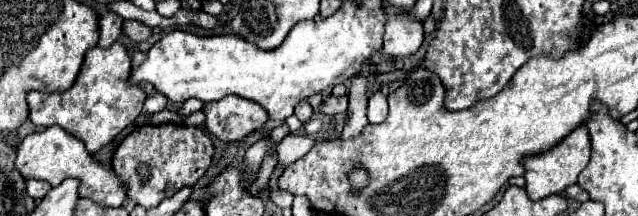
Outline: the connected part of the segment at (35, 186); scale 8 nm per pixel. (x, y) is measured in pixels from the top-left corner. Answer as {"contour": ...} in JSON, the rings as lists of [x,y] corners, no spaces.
{"contour":[[[26,180],[26,192],[34,198],[34,200],[42,200],[48,192],[50,192],[50,184],[44,180]]]}

